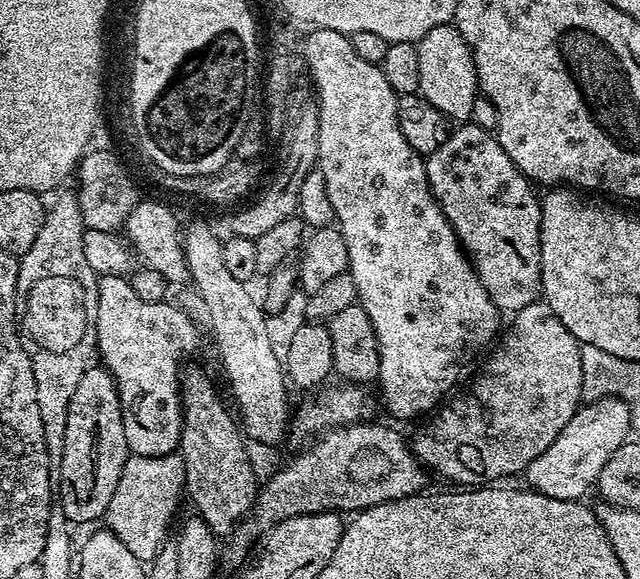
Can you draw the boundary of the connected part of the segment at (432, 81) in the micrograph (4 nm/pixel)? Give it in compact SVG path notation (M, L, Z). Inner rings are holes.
M443 23L426 37L422 37L416 44L418 53L418 94L438 113L442 113L445 120L460 119L456 121L468 121L472 110L478 100L478 84L476 82L476 66L470 45L462 37L462 33L452 23Z

